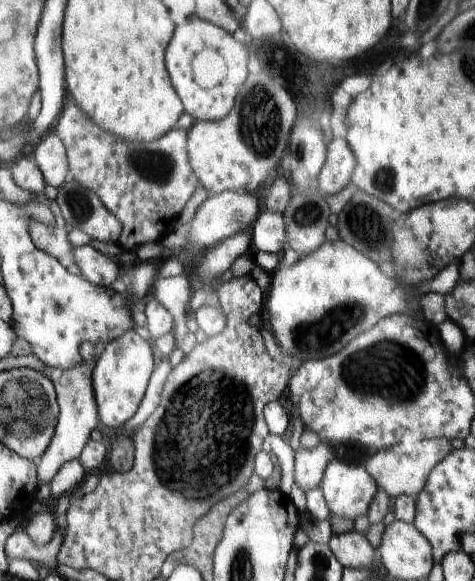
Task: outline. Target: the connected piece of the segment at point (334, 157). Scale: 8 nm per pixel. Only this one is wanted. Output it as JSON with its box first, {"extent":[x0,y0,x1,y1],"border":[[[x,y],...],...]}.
{"extent":[317,137,357,197],"border":[[[336,137],[327,144],[325,164],[317,179],[319,191],[326,197],[340,192],[353,178],[357,160],[348,144],[344,138]]]}

